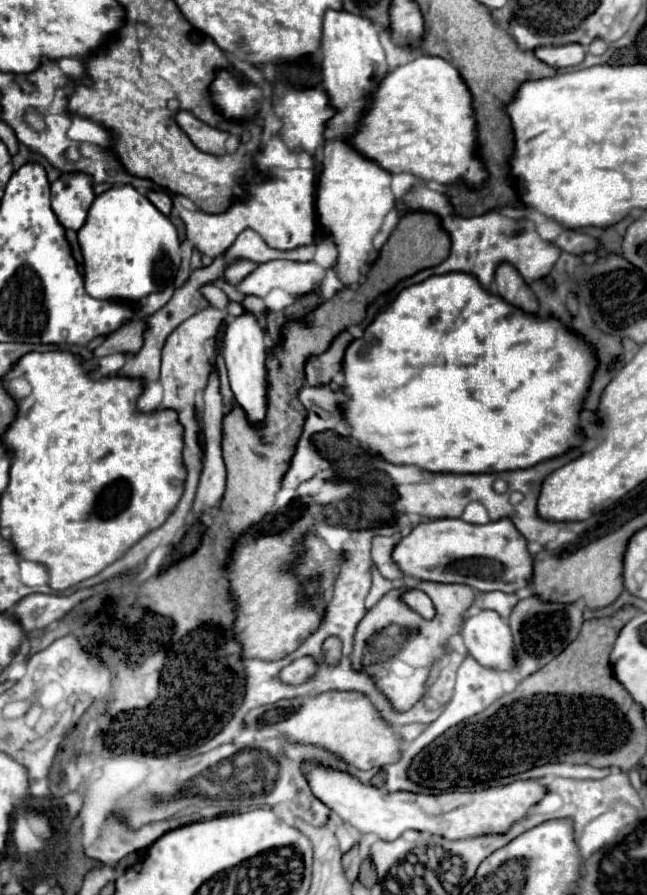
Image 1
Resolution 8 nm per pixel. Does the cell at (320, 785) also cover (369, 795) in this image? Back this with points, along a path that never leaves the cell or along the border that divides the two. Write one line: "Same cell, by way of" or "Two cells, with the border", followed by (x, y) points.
Same cell, by way of (347, 800)

